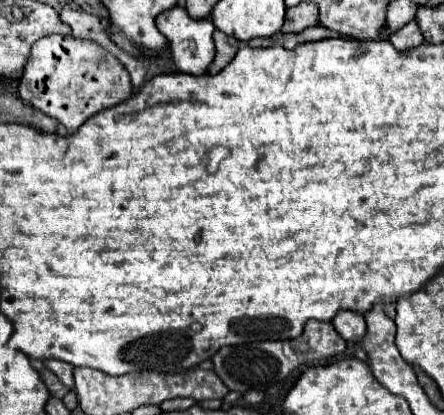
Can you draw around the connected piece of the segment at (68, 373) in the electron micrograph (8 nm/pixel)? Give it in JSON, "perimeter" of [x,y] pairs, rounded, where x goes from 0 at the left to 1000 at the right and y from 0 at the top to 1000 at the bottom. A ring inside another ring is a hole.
{"perimeter":[[[113,865],[99,875],[153,937],[167,933],[167,884],[158,875],[144,875],[144,870],[126,870],[126,865]]]}

